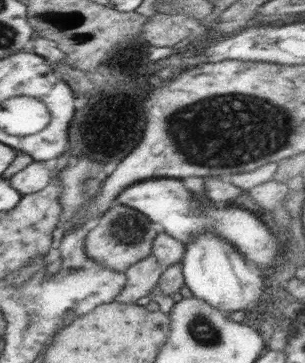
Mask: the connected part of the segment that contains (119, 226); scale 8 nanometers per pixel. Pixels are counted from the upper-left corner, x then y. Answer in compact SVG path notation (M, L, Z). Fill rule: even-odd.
M115 203L92 223L85 240L85 251L90 260L102 262L104 266L115 271L126 272L133 264L151 255L153 240L160 232L160 226L153 223L140 211L125 204Z

